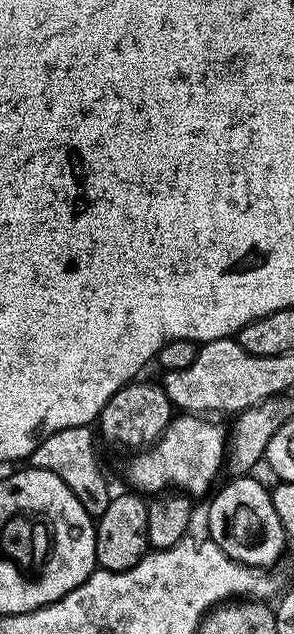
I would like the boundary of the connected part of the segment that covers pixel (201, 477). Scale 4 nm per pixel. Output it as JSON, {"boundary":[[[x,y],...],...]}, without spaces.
{"boundary":[[[178,415],[171,419],[168,427],[160,434],[153,445],[147,445],[131,456],[134,458],[126,465],[126,477],[135,485],[131,486],[142,495],[147,495],[146,493],[162,495],[167,491],[177,491],[182,495],[206,492],[206,494],[209,494],[215,488],[214,480],[217,479],[218,472],[220,474],[223,472],[228,444],[227,430],[225,428],[221,429],[214,421],[217,420],[207,419],[202,415]]]}

